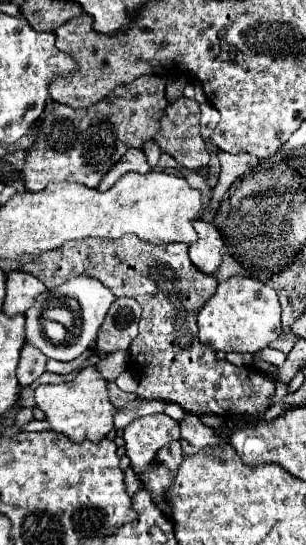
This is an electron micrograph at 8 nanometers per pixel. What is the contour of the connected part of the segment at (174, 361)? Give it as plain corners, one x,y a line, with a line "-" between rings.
124,235
120,239
80,239
64,243
58,249
52,249
32,263
24,265
26,273
36,275
48,289
62,285
66,279
76,275
88,275
102,281
116,297
132,297
142,307
140,331
130,345
130,365
140,381
136,395
140,399
156,399
164,403
176,403
184,411
194,415
258,415
260,411
270,407
270,397
274,393
274,381
264,377
254,367
236,367
228,361
218,361
216,351
206,347
198,341
198,327
196,315
204,307
204,303
216,291
216,277
202,273
198,267
192,265
188,259
188,245
186,243
170,243
170,245
150,245
134,235

